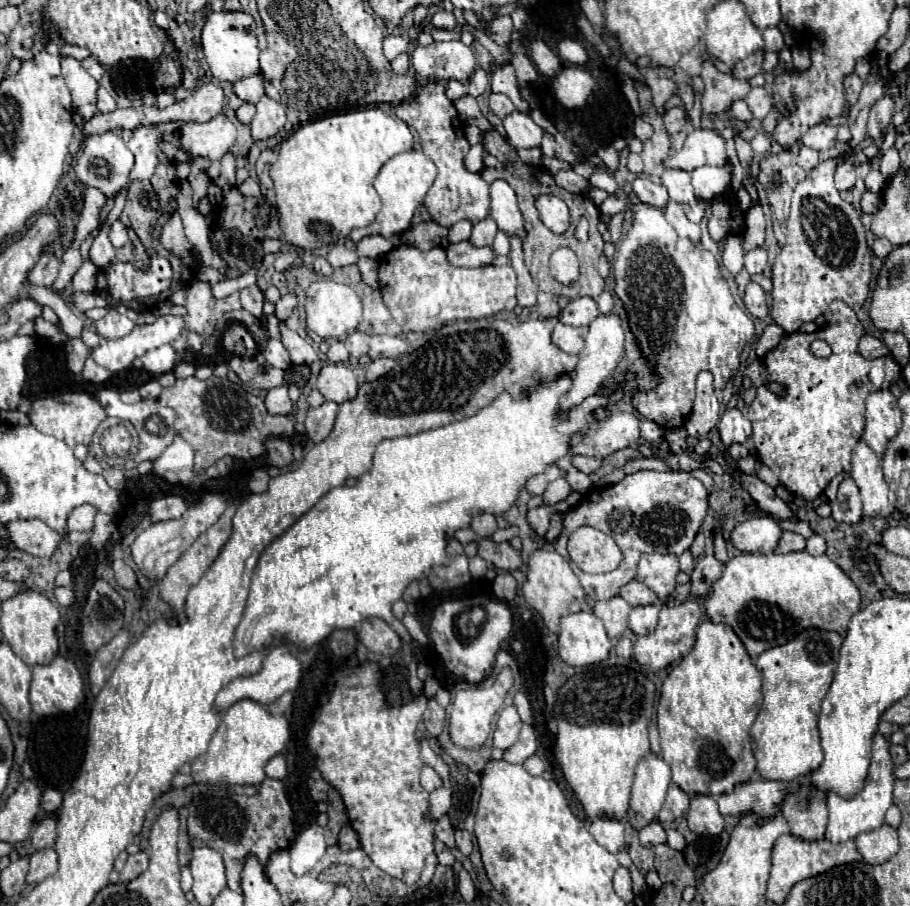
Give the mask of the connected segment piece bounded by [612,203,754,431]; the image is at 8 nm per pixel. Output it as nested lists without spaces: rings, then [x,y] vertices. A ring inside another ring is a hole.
[[[646,203],[632,205],[634,211],[634,223],[624,241],[618,247],[618,253],[614,257],[614,277],[616,277],[616,295],[622,299],[624,309],[628,313],[630,329],[636,337],[636,343],[640,347],[642,357],[650,363],[652,373],[660,379],[658,385],[650,391],[640,391],[632,395],[632,405],[636,411],[664,427],[666,431],[684,427],[694,401],[694,381],[700,371],[710,371],[714,375],[714,389],[724,389],[730,377],[736,375],[740,367],[740,355],[744,345],[754,335],[754,323],[752,319],[738,309],[734,303],[734,297],[730,293],[730,287],[724,277],[720,277],[718,261],[710,251],[704,251],[704,259],[698,257],[698,245],[690,245],[690,251],[684,251],[684,259],[680,257],[678,247],[678,235],[674,227],[664,219],[664,213],[654,209]]]

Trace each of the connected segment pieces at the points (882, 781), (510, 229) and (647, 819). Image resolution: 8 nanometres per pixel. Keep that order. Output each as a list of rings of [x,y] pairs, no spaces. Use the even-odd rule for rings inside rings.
[[[876,733],[874,743],[872,743],[872,763],[868,771],[868,779],[864,789],[854,795],[852,799],[844,799],[836,793],[828,793],[828,827],[826,827],[826,839],[832,843],[842,843],[848,839],[854,839],[860,833],[878,829],[884,825],[884,815],[888,807],[892,805],[892,785],[894,785],[894,773],[892,773],[892,759],[888,753],[888,739],[884,739],[880,733]]]
[[[494,181],[490,185],[490,201],[492,201],[492,213],[490,217],[496,221],[498,229],[504,231],[508,237],[526,237],[524,229],[524,217],[518,209],[518,199],[514,189],[506,181]]]
[[[652,753],[638,763],[632,797],[628,807],[628,823],[640,831],[644,825],[656,821],[656,815],[664,803],[666,789],[672,783],[672,771],[668,763]]]

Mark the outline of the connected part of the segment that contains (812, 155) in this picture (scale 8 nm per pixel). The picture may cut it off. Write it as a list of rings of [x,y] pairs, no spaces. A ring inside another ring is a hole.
[[[802,147],[800,149],[800,155],[798,155],[798,165],[804,169],[804,171],[810,171],[818,165],[818,151],[810,149],[810,147]]]

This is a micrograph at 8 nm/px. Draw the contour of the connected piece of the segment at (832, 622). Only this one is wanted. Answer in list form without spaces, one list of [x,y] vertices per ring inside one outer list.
[[[796,551],[786,555],[740,553],[726,563],[722,577],[714,583],[712,593],[706,601],[706,617],[714,623],[730,625],[746,645],[752,659],[756,659],[766,649],[788,643],[804,629],[836,631],[844,635],[850,617],[858,609],[860,609],[860,591],[854,585],[854,581],[832,559],[828,559],[828,555],[812,557],[808,551]]]

